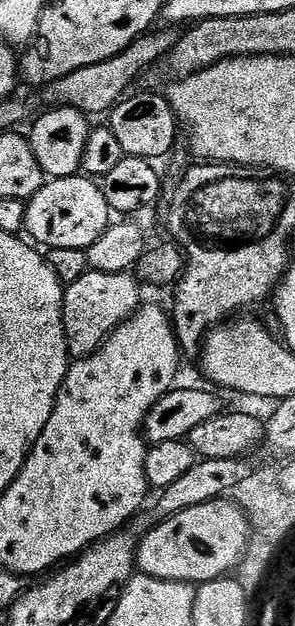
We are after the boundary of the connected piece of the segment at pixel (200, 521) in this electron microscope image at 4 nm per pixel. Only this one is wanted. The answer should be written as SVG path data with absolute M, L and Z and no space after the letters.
M222 497L212 499L203 505L195 505L195 509L183 509L151 528L146 535L141 536L137 544L136 570L150 579L166 579L176 583L191 583L200 585L228 576L233 566L235 568L246 555L250 538L250 521L246 512L232 498Z

